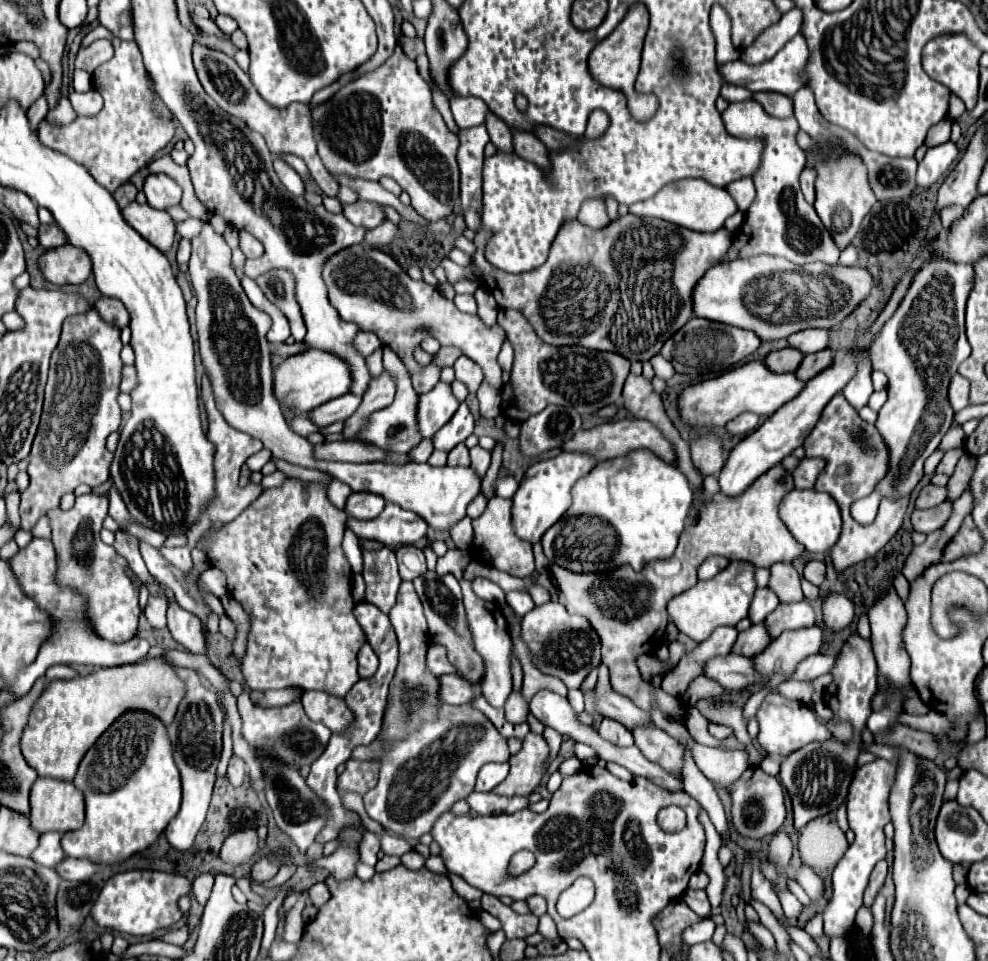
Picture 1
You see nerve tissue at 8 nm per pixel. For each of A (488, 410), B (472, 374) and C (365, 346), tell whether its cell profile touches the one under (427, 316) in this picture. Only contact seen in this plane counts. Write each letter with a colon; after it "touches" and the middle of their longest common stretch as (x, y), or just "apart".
A: touches (492, 383)
B: touches (476, 363)
C: touches (374, 333)

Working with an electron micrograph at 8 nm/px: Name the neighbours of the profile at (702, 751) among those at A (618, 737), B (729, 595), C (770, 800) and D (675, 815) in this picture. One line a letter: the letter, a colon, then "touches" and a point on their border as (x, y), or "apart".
A: apart
B: apart
C: touches (737, 779)
D: apart

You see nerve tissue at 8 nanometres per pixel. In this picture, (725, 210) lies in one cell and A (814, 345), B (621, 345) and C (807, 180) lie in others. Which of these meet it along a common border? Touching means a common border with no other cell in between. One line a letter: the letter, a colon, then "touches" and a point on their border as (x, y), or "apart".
A: apart
B: touches (675, 223)
C: apart

